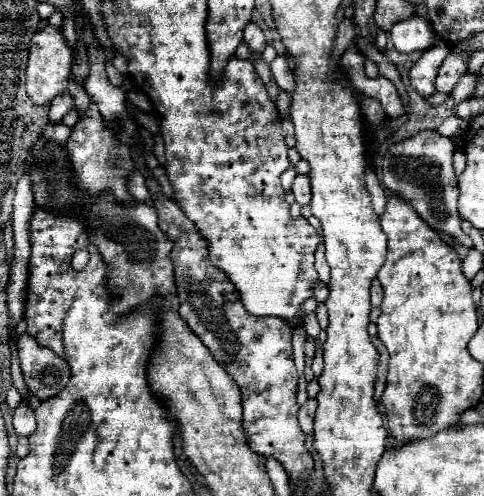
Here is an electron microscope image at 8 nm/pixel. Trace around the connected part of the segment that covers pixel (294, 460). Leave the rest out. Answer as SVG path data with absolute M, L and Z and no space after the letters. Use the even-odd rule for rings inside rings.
M159 185L151 189L151 197L159 213L159 227L173 241L171 259L181 303L179 315L239 385L243 395L243 425L251 449L259 455L275 457L293 479L307 477L313 457L305 447L305 433L297 425L297 369L291 357L291 325L281 317L251 315L229 277L209 261L209 243L181 213L181 207L173 199L167 199L159 191Z

